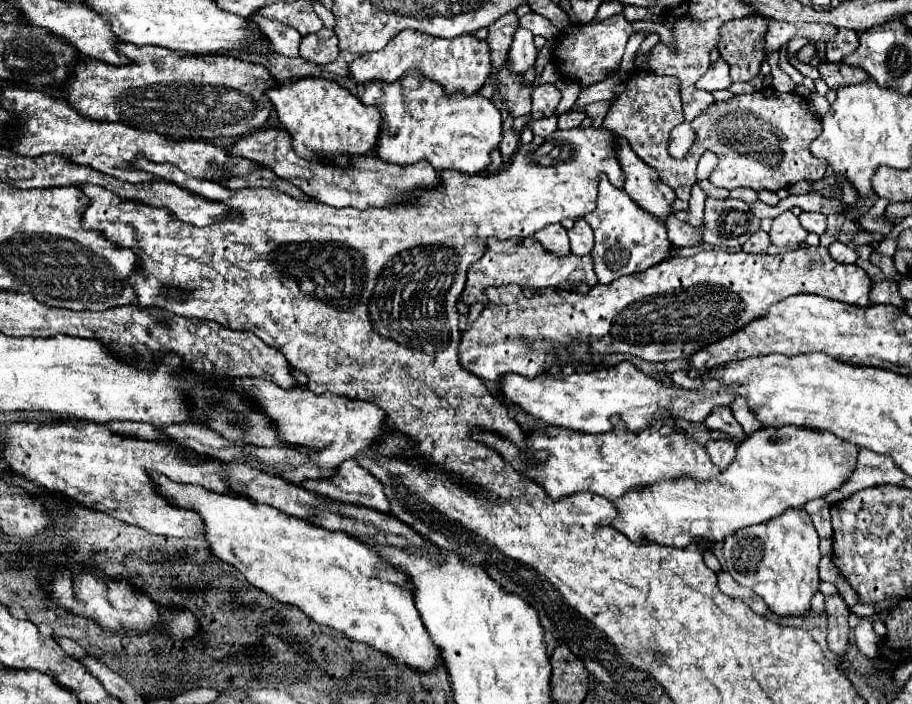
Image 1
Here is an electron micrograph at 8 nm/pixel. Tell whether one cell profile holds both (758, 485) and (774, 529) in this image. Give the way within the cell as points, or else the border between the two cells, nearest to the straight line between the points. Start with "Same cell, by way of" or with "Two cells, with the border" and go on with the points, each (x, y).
Two cells, with the border (723, 542), (729, 535), (733, 535), (739, 529), (766, 523), (790, 508), (804, 508)

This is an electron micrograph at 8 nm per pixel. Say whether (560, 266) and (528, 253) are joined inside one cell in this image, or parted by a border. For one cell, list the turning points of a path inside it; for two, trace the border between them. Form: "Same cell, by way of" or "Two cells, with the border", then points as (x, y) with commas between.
Same cell, by way of (542, 261)

